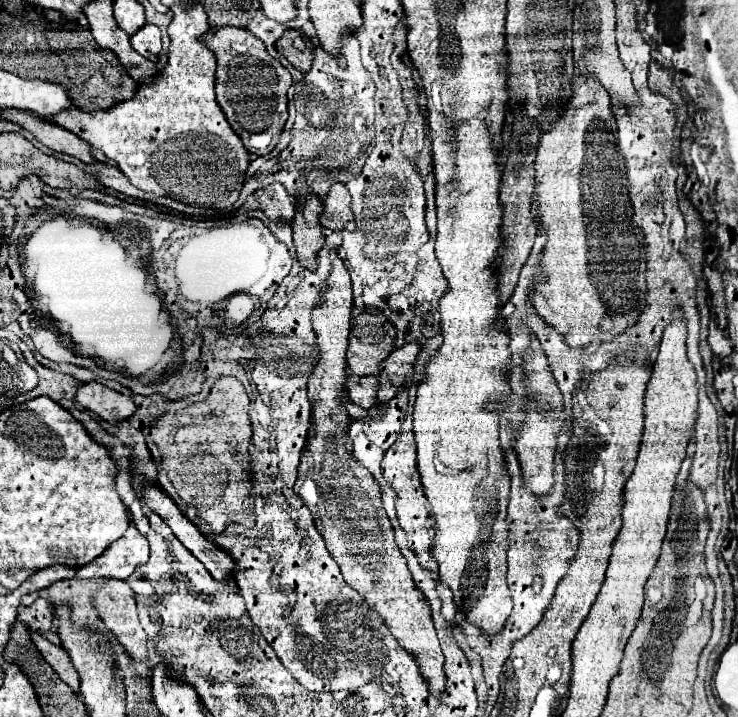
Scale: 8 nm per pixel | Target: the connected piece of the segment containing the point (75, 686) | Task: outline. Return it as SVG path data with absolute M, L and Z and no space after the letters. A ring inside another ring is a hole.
M30 631L30 637L32 637L32 641L36 643L36 647L38 647L38 651L42 653L42 657L44 657L44 659L52 665L52 669L60 675L60 679L66 681L66 683L72 687L74 693L78 693L78 691L80 691L80 681L78 681L76 669L72 667L72 663L70 663L70 659L68 659L68 653L66 653L62 647L58 647L58 645L50 643L48 639L44 639L44 637L42 637L40 633L36 633L36 631Z

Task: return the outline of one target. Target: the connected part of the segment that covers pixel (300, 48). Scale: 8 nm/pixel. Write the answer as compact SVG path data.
M286 29L284 35L276 41L276 51L288 59L298 71L308 71L312 63L312 43L310 39L296 29Z

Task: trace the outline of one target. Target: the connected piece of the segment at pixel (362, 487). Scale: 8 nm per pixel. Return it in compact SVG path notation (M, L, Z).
M330 249L330 263L332 269L324 281L324 287L320 289L322 301L312 309L312 327L316 333L320 359L308 379L308 399L312 403L316 433L302 453L298 467L298 495L310 509L314 525L322 535L328 553L338 563L344 581L356 593L360 593L374 613L384 619L400 647L416 659L428 691L440 699L446 691L444 655L430 619L428 601L420 595L420 591L416 591L412 575L406 567L406 559L394 543L394 531L382 507L378 483L374 481L372 473L366 467L360 467L360 463L356 463L346 451L348 415L338 401L338 391L344 387L346 379L344 367L354 297L348 269L336 249Z

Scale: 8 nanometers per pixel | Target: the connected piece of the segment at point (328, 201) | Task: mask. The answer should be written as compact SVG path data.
M334 183L324 197L324 213L320 223L326 229L354 229L354 215L350 211L350 193L344 183Z

